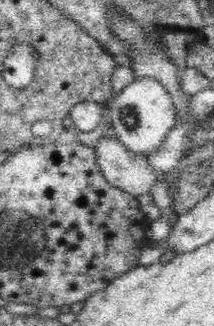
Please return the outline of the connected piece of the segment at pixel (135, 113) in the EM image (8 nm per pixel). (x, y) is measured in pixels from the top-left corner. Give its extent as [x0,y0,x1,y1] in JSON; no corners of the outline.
[106,78,176,155]

